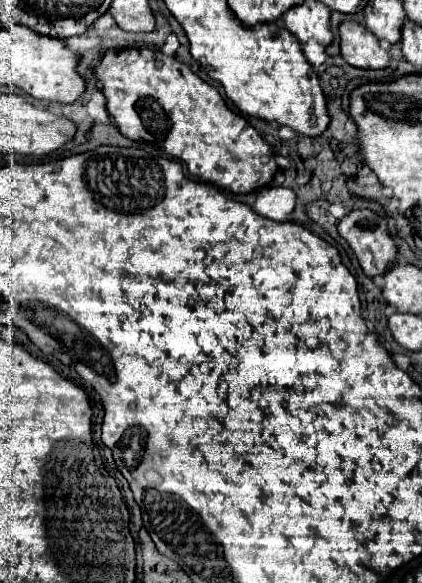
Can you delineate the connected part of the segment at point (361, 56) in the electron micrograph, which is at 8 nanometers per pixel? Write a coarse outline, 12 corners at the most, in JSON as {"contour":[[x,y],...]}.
{"contour":[[354,20],[340,26],[340,52],[350,66],[382,70],[390,52]]}

